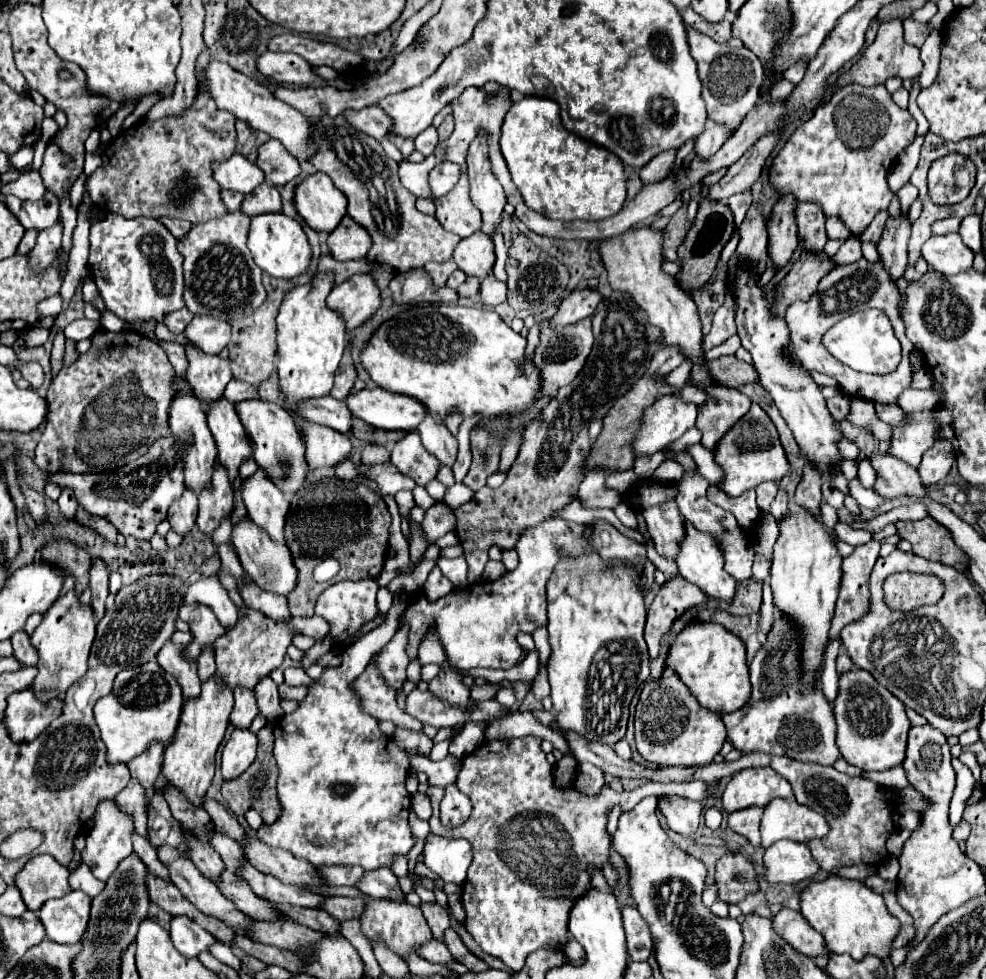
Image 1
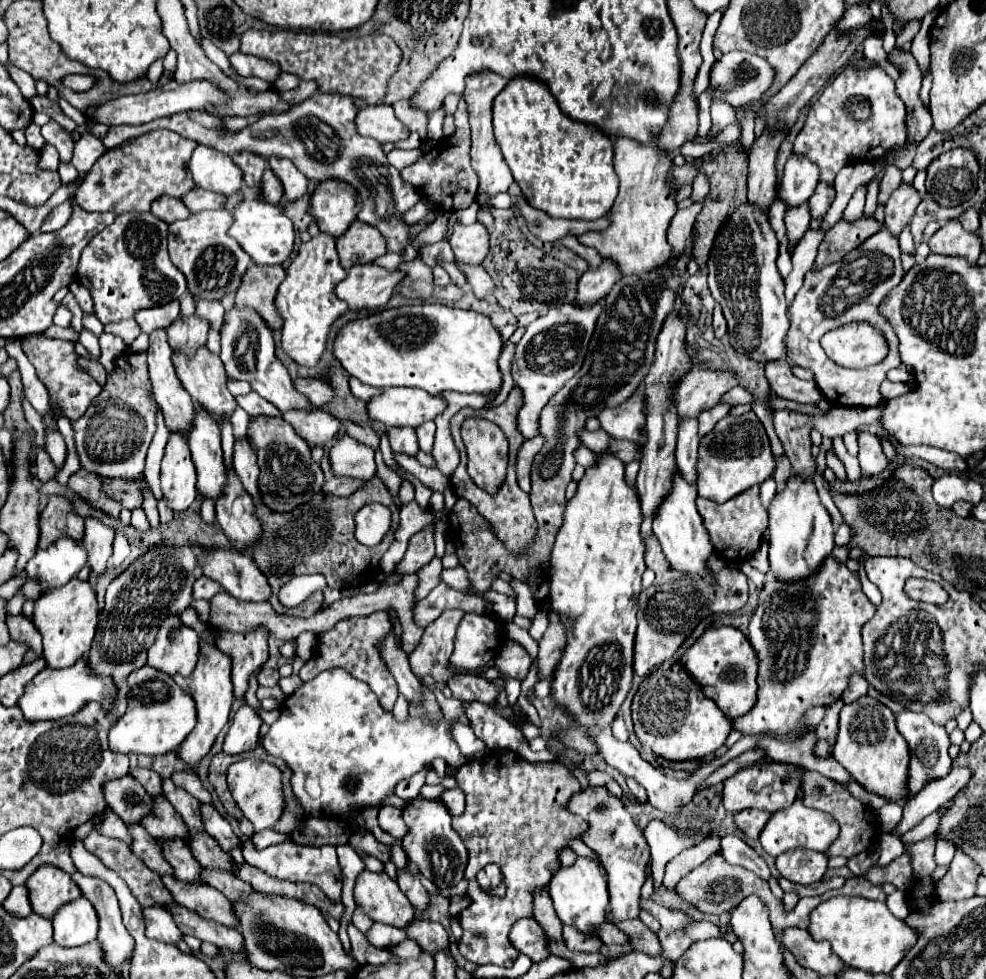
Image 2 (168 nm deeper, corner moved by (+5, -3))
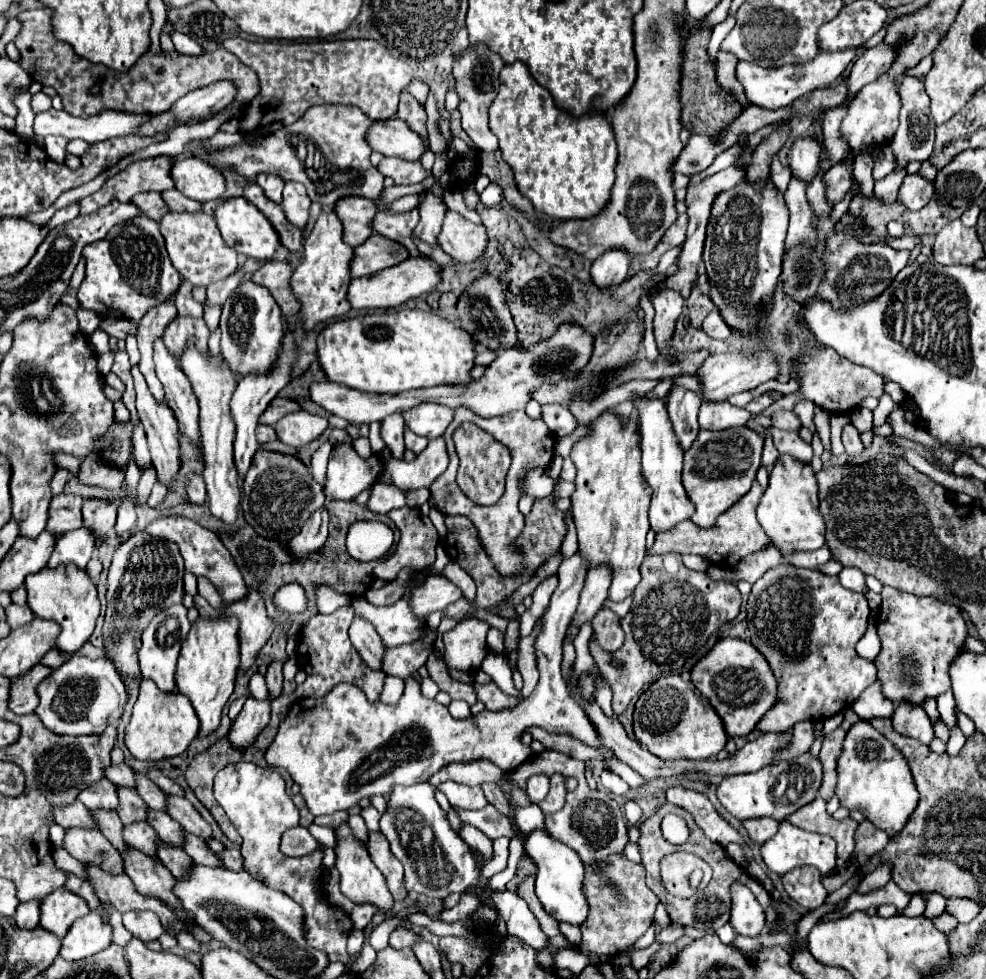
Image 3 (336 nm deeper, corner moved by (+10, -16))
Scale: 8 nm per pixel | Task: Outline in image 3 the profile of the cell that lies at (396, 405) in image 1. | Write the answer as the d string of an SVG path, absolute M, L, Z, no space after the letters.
M422 402L422 404L402 412L402 416L404 416L404 424L414 434L432 440L432 438L438 438L444 434L444 430L452 422L454 412L450 408L444 408L442 404Z

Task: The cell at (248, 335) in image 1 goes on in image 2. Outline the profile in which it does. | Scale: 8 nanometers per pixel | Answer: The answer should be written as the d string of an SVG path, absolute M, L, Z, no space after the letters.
M251 265L241 279L241 287L237 291L235 305L237 307L253 307L267 321L273 331L281 329L281 315L277 315L277 307L273 307L273 299L277 295L279 281L285 279L285 269L277 267L261 267Z

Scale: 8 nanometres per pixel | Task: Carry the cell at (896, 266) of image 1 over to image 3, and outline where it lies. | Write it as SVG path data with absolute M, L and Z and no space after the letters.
M918 174L906 176L898 190L898 202L910 212L924 208L930 202L930 198L932 198L932 182L926 182Z

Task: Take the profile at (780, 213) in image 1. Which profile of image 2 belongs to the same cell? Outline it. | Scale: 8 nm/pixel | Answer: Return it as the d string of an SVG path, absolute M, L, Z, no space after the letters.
M791 155L785 163L785 175L781 185L781 197L785 199L787 207L797 207L809 195L813 195L817 187L817 163L809 163L803 155Z

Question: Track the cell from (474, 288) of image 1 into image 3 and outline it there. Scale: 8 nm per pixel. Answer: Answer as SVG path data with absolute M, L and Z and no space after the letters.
M416 208L406 214L386 214L386 216L376 214L374 232L402 244L408 250L408 258L416 258L416 256L420 256L420 250L416 248L416 244L412 240L412 230L416 228L418 220L420 220L420 216L418 216Z

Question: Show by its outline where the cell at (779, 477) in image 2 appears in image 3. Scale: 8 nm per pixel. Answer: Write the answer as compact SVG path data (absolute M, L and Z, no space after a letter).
M768 430L768 436L766 436L766 440L764 440L762 466L764 466L764 468L772 468L776 462L778 462L778 450L774 448L774 444L772 444L772 436L770 436L770 430Z

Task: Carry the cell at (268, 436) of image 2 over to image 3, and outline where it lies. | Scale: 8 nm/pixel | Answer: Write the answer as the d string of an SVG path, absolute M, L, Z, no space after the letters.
M258 450L252 458L252 466L244 480L244 496L242 496L242 512L246 522L264 538L290 542L296 532L300 532L302 524L324 506L322 486L312 478L310 470L296 456Z

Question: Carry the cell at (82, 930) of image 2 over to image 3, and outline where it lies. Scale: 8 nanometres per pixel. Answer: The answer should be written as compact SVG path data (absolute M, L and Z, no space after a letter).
M88 912L86 916L78 918L68 934L62 938L60 956L64 960L82 960L86 956L92 956L112 942L112 928L110 924L104 924L100 916L94 912Z

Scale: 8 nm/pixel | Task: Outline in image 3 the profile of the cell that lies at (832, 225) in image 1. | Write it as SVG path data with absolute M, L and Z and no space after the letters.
M870 154L856 156L856 162L854 162L854 178L860 184L860 196L866 196L866 198L874 194L872 168L874 168L874 160L872 160Z

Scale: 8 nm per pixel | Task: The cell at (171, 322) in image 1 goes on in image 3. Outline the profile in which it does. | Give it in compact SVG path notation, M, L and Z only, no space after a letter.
M102 320L98 328L110 336L116 336L118 340L124 340L126 336L138 332L138 322L136 320Z

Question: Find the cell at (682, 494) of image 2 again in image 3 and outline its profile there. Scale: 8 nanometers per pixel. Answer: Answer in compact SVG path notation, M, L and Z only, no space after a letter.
M634 398L632 400L638 418L640 418L640 436L642 436L642 478L652 490L652 500L648 508L648 518L650 518L650 528L656 534L672 530L678 522L688 520L694 512L694 504L688 498L684 486L682 486L682 452L676 448L676 436L672 436L672 424L668 420L666 412L666 402L660 400L644 400L644 398Z

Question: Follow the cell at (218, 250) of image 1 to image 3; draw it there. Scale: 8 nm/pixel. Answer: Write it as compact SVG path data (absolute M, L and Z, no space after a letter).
M168 212L164 216L164 220L160 222L160 232L166 240L166 250L170 254L174 268L194 288L216 284L216 282L232 276L240 268L236 250L232 250L224 244L220 230L216 226L216 220L204 212L198 212L198 214Z

